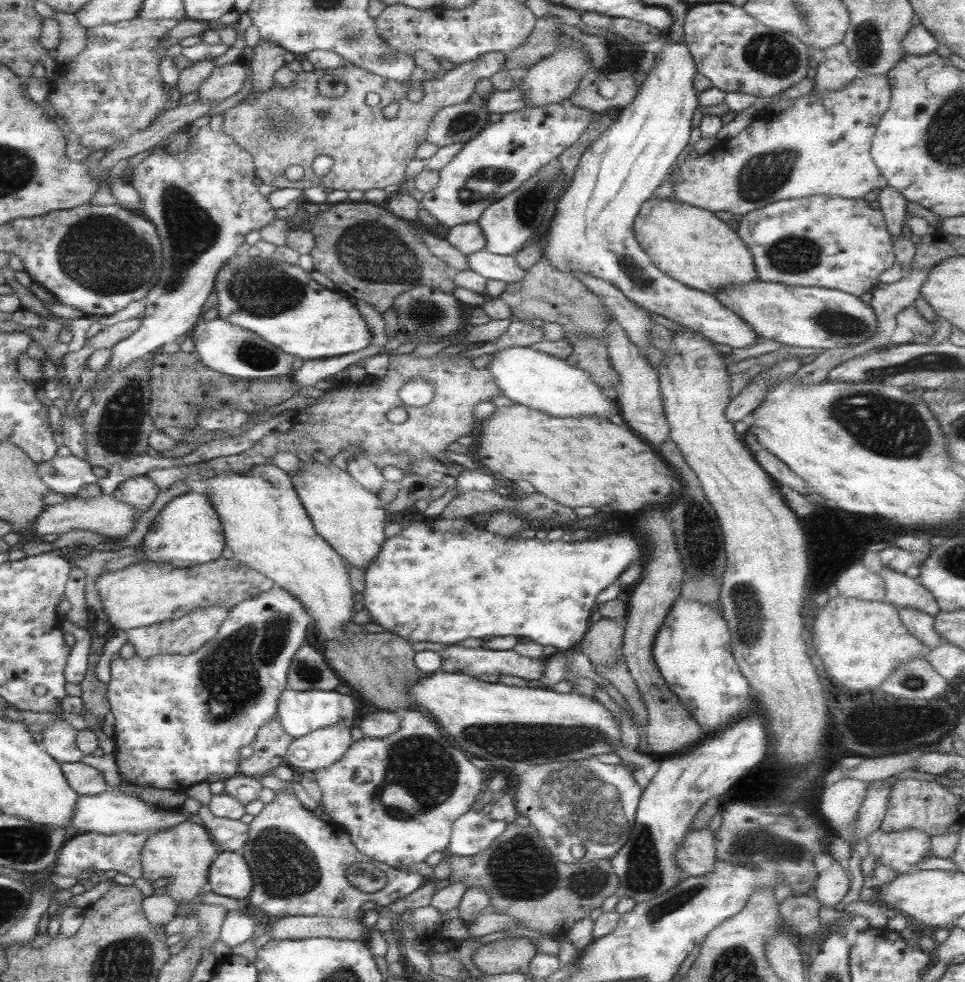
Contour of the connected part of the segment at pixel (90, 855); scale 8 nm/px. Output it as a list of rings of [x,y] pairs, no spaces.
[[[150,830],[150,832],[142,832],[141,834],[125,834],[124,832],[121,834],[97,834],[90,832],[73,836],[68,841],[65,840],[58,850],[53,872],[57,876],[77,877],[79,873],[93,867],[96,869],[96,873],[115,870],[123,876],[129,876],[132,879],[139,878],[141,877],[139,855],[143,841],[149,835],[159,831],[163,830]]]

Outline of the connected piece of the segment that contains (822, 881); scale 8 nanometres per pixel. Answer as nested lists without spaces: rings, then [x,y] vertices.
[[[832,861],[827,869],[819,872],[816,876],[811,893],[821,906],[832,908],[841,902],[849,888],[849,883],[845,869]]]

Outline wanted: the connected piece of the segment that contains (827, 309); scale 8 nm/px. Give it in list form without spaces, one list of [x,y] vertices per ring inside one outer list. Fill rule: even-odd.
[[[752,280],[747,284],[730,286],[713,296],[725,307],[734,312],[739,318],[747,323],[757,336],[769,338],[775,342],[781,342],[797,348],[845,348],[862,344],[874,335],[876,329],[876,314],[872,308],[862,302],[859,297],[847,294],[846,292],[831,290],[829,288],[817,287],[792,287],[785,284],[763,282]]]

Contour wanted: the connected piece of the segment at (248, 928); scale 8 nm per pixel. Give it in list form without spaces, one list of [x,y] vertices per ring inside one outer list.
[[[229,911],[223,919],[217,939],[225,946],[233,948],[251,940],[256,931],[257,923],[253,918],[246,916],[243,911]]]

